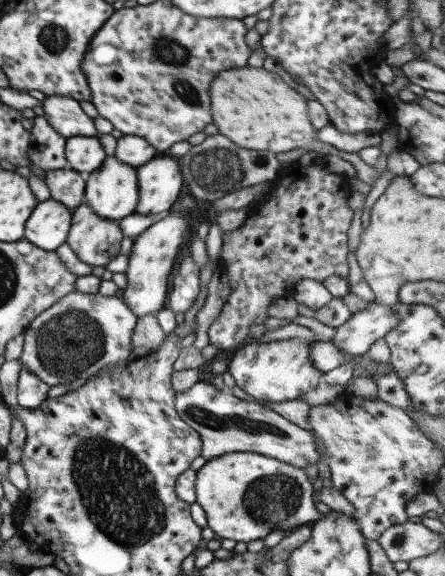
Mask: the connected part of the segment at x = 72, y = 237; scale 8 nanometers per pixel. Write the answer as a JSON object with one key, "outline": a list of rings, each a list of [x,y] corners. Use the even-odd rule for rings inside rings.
{"outline":[[[85,201],[71,211],[65,242],[81,263],[91,267],[105,267],[111,258],[119,254],[121,237],[118,220],[98,216]]]}

